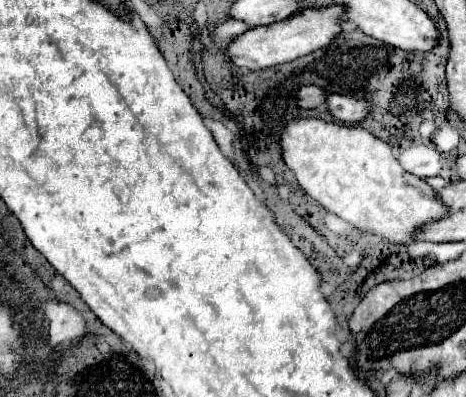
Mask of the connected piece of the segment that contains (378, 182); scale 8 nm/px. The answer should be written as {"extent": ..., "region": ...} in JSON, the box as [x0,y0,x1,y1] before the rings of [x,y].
{"extent":[281,119,449,245],"region":[[[295,119],[285,127],[285,131],[281,131],[281,147],[287,167],[295,173],[299,185],[307,191],[307,195],[311,195],[327,211],[335,213],[353,227],[379,235],[395,245],[413,243],[415,235],[423,225],[439,221],[449,213],[443,201],[437,199],[437,193],[423,179],[407,173],[399,165],[391,145],[377,139],[363,127],[345,127],[321,119]]]}

